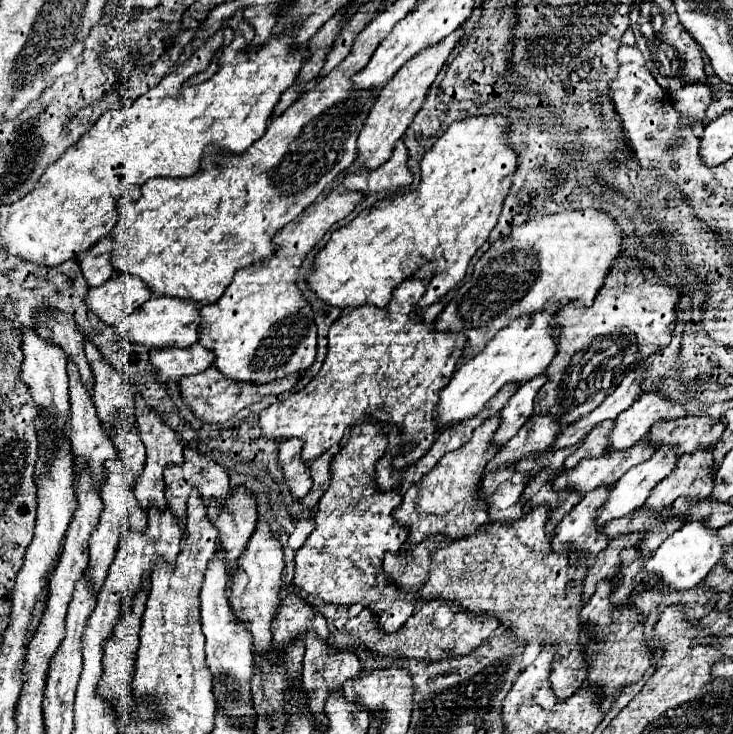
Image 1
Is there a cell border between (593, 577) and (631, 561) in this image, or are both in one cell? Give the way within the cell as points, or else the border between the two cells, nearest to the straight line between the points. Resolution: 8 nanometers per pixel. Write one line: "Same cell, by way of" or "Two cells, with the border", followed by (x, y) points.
Two cells, with the border (619, 574), (620, 567), (622, 566), (622, 558), (620, 557), (620, 553), (624, 549), (631, 547), (633, 544), (642, 541)

